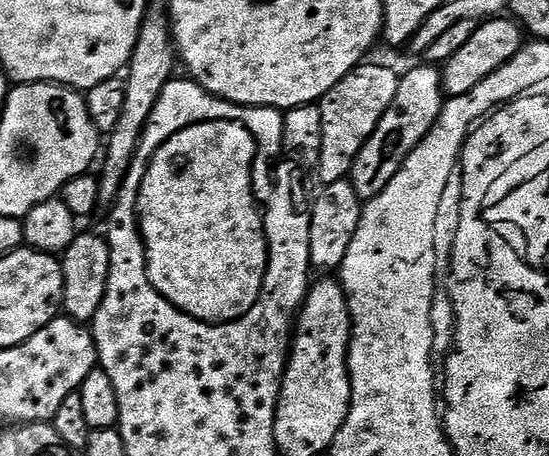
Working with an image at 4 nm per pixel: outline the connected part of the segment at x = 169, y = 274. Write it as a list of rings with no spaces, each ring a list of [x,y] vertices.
[[[217,120],[216,122],[202,122],[193,124],[181,132],[177,132],[164,146],[153,156],[149,168],[145,172],[145,180],[141,180],[141,192],[139,193],[139,229],[143,232],[143,243],[147,246],[147,275],[165,300],[169,300],[180,312],[193,316],[202,322],[232,322],[253,304],[257,304],[257,296],[261,296],[261,284],[265,280],[267,271],[267,231],[263,225],[263,216],[260,207],[255,201],[255,190],[251,186],[251,173],[255,163],[255,138],[245,128],[236,122],[229,120]]]

